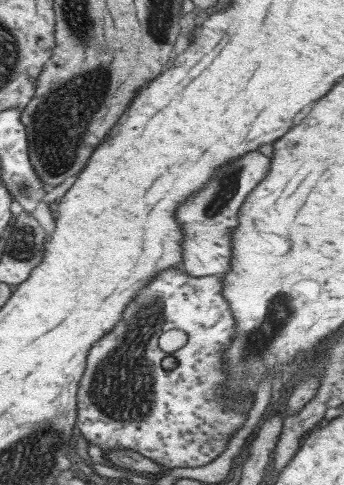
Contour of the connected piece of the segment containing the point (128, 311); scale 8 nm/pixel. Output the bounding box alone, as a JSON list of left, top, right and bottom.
[75,266,251,469]

